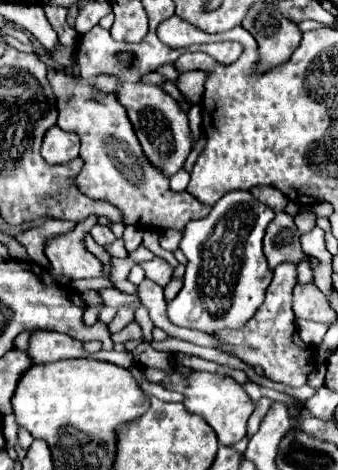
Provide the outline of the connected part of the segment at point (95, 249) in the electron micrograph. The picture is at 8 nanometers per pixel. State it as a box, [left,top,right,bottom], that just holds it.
[84,233,112,280]

